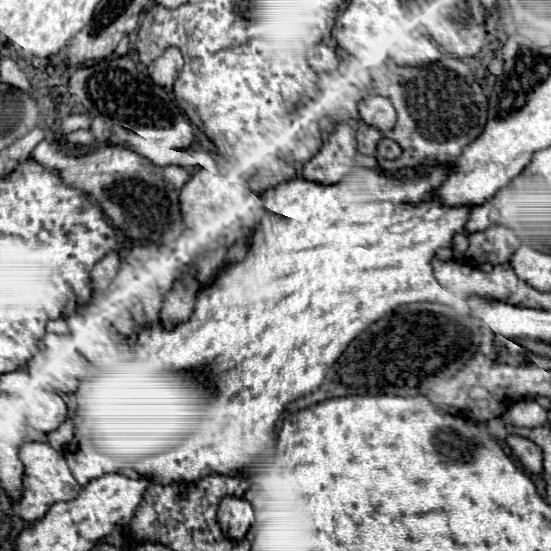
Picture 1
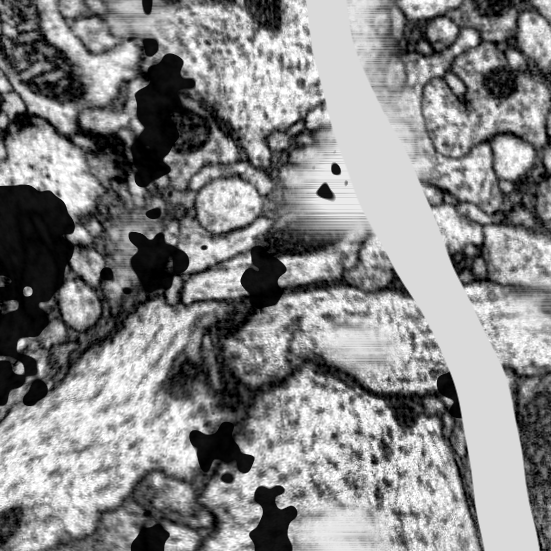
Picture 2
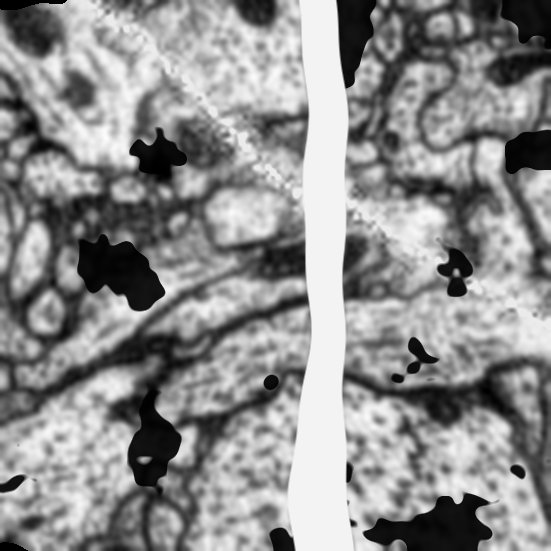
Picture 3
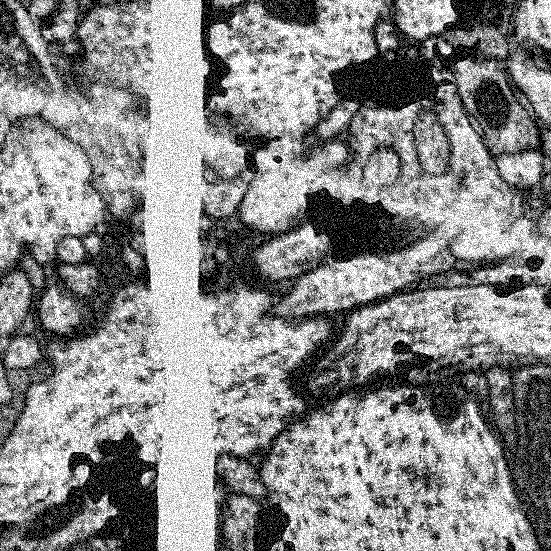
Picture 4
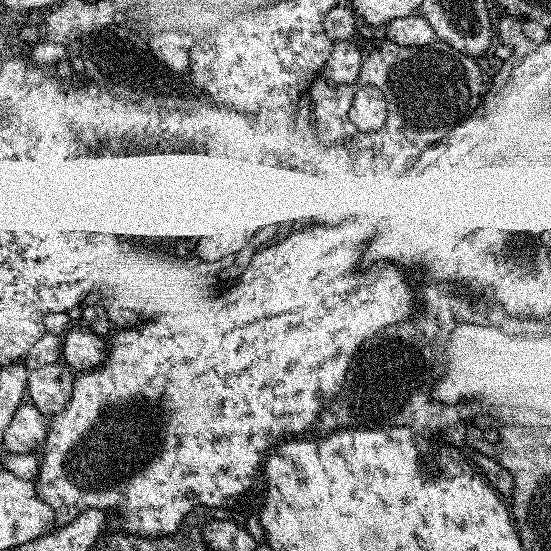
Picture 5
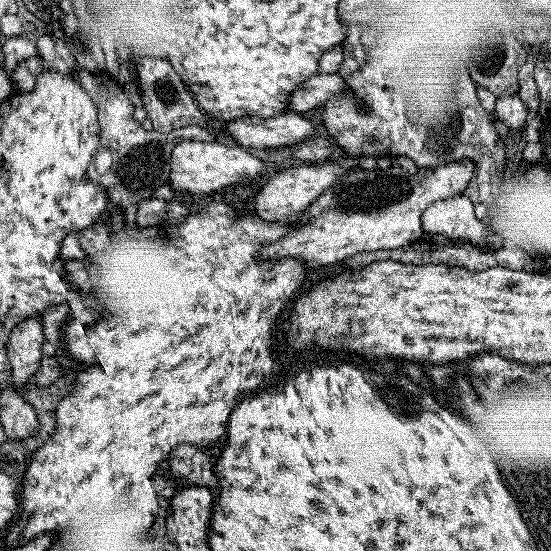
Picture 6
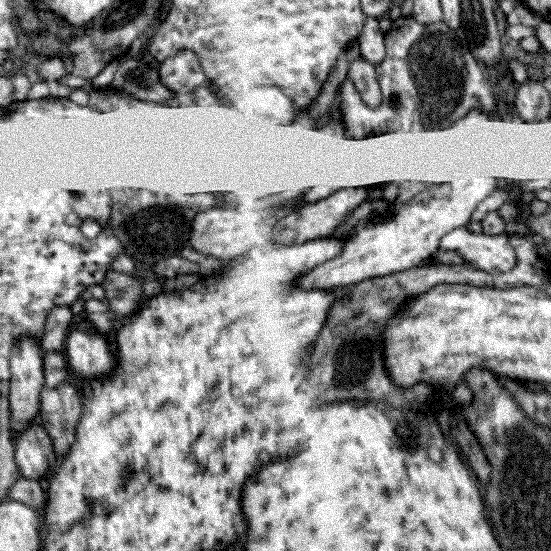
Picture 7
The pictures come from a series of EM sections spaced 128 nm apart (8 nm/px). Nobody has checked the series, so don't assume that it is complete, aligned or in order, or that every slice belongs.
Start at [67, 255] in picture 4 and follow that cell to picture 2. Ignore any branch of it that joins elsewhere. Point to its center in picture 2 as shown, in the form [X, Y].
[79, 236]

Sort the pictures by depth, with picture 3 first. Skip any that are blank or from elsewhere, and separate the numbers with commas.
3, 2, 4, 6, 7, 5, 1

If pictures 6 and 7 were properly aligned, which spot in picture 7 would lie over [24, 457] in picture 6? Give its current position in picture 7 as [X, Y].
[38, 490]

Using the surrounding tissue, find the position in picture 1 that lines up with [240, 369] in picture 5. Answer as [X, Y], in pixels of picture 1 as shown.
[259, 348]

